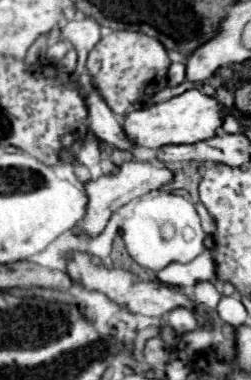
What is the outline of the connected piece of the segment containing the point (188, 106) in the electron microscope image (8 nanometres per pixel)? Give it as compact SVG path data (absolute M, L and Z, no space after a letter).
M193 88L181 96L173 96L171 100L129 112L123 120L123 132L135 146L157 150L167 144L195 144L207 140L223 124L223 118L225 112L219 108L217 100Z

